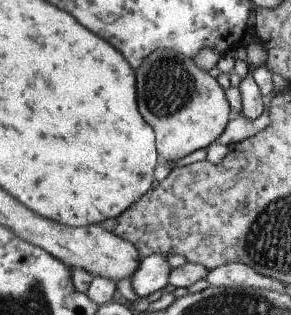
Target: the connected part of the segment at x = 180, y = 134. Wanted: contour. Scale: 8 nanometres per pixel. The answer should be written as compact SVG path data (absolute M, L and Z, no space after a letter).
M155 49L150 52L135 69L137 80L137 108L143 120L154 132L154 145L162 161L176 161L198 148L205 148L225 130L229 118L230 106L225 98L224 90L213 77L199 69L193 59L173 49Z

